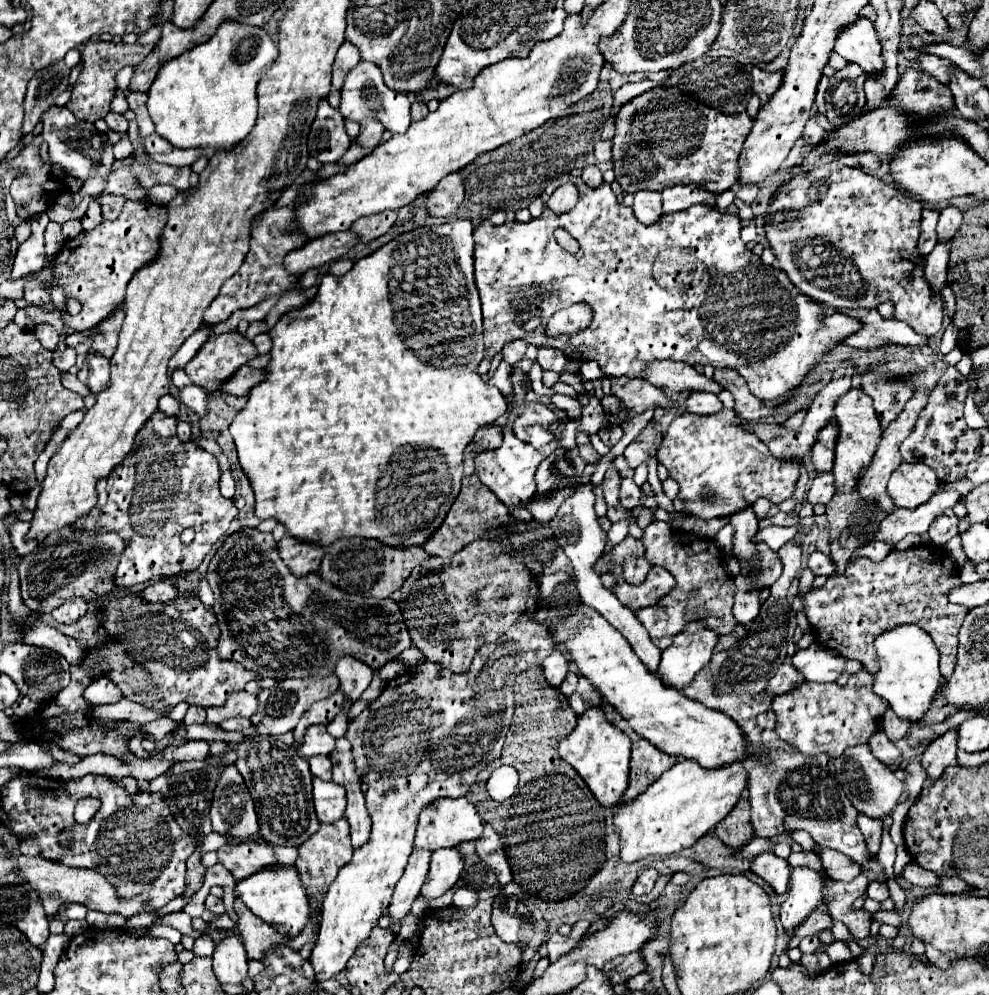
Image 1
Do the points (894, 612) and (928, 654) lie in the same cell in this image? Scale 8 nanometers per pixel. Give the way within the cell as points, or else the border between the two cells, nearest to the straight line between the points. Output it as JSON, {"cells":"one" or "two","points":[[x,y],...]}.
{"cells":"two","points":[[877,654],[874,641],[882,633],[899,628],[900,625],[917,625],[938,646],[940,652],[939,668],[943,677]]}

